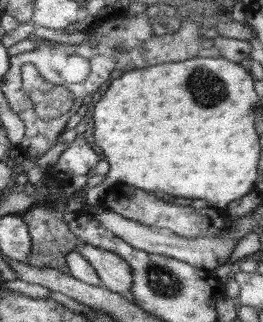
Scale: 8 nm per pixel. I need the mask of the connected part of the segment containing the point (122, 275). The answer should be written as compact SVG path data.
M84 242L80 251L95 266L103 286L125 297L132 297L134 282L133 270L124 257L115 252L98 248Z

